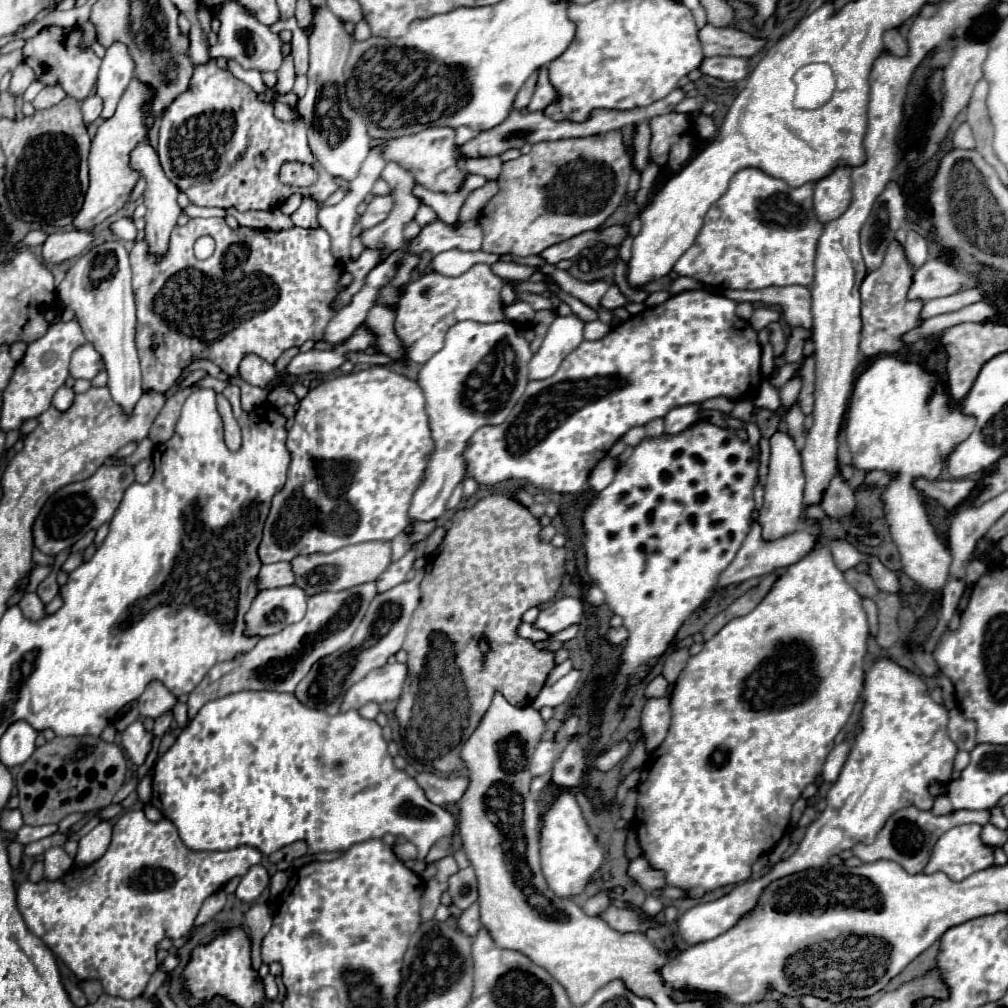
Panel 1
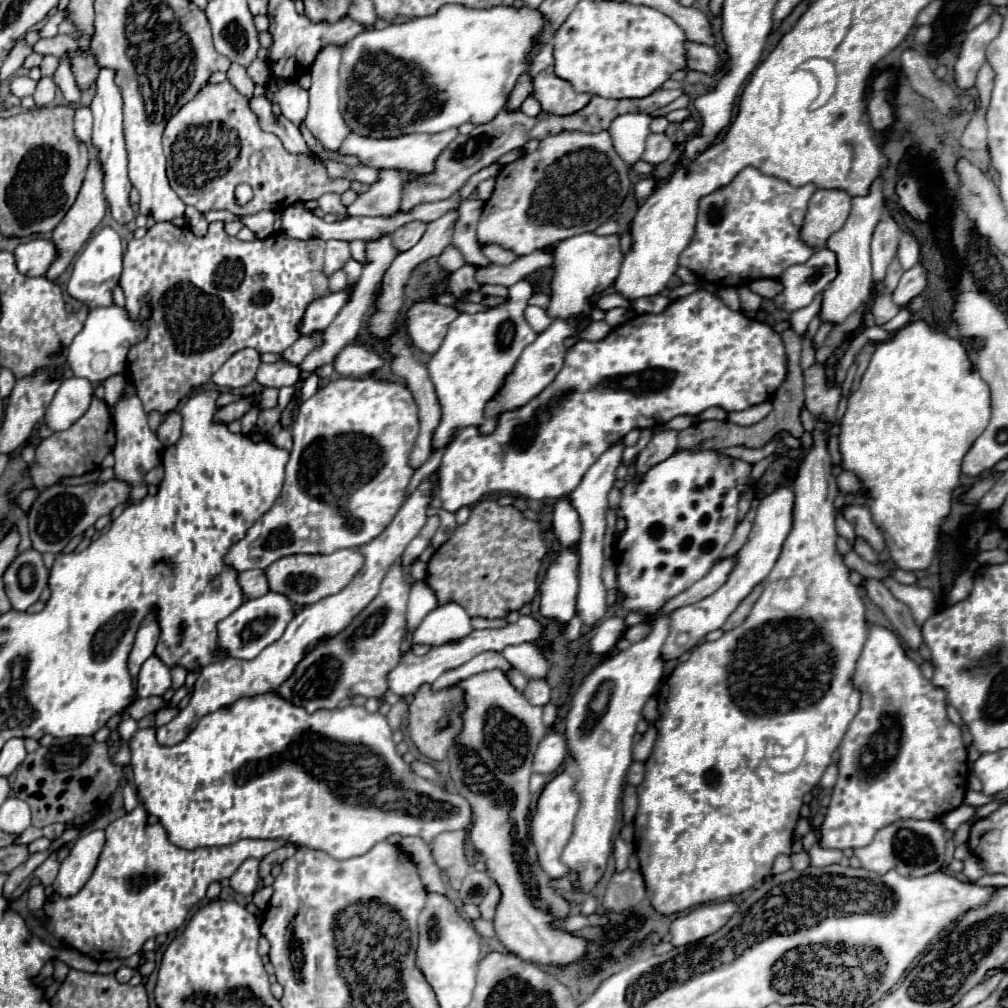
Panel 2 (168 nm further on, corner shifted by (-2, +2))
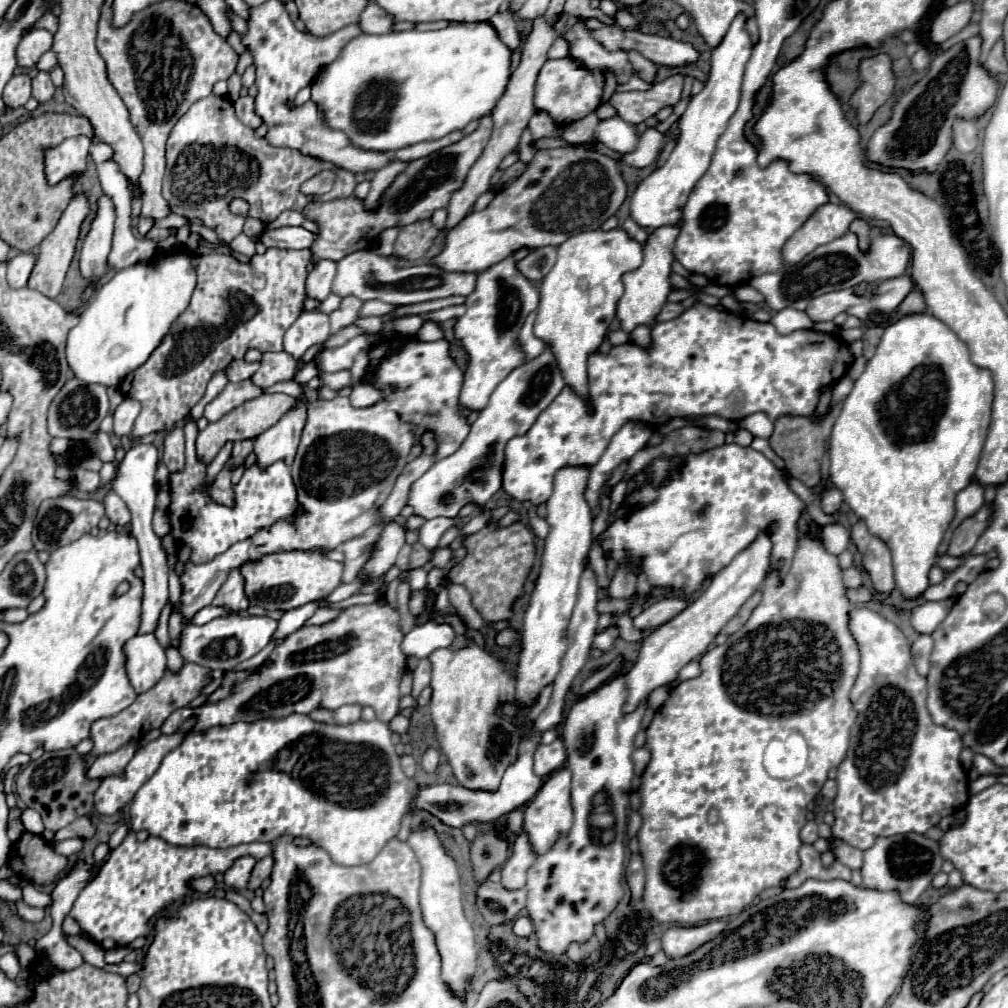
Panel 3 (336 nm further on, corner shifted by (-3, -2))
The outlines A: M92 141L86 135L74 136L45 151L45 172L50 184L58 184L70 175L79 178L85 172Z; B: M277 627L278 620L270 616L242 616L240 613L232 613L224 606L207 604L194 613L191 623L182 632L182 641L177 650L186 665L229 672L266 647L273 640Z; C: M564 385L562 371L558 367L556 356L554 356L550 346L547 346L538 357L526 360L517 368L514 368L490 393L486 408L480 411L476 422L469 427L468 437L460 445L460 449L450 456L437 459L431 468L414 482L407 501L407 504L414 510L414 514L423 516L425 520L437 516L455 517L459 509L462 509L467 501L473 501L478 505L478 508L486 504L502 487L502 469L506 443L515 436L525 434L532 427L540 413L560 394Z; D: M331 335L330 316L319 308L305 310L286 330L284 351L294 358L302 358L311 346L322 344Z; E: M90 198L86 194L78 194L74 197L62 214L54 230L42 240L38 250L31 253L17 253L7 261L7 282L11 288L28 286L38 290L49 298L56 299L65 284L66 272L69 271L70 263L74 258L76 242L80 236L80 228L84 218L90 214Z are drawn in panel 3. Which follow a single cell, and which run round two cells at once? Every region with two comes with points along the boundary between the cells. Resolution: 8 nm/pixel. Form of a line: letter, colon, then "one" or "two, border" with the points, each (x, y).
A: one
B: two, border (232, 613), (216, 617), (202, 625), (191, 623)
C: one
D: one
E: two, border (36, 251), (36, 263), (27, 279), (27, 284)

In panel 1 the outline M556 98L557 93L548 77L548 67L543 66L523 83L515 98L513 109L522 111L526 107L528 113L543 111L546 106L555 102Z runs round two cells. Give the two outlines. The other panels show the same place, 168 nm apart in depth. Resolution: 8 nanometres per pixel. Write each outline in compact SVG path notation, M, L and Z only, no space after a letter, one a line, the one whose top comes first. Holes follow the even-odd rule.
M543 66L543 68L538 71L535 91L532 94L529 104L526 106L527 111L528 113L543 111L546 106L549 106L552 102L555 102L556 98L557 93L548 77L548 67Z
M538 71L531 74L529 78L523 83L523 86L519 89L519 92L515 98L513 109L522 111L532 98L532 94L535 91L536 83L538 79Z

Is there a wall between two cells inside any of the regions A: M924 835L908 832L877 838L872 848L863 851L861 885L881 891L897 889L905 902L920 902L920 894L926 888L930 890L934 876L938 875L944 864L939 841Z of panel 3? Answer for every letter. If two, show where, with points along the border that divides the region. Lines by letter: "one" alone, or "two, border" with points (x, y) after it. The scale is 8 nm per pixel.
A: one

